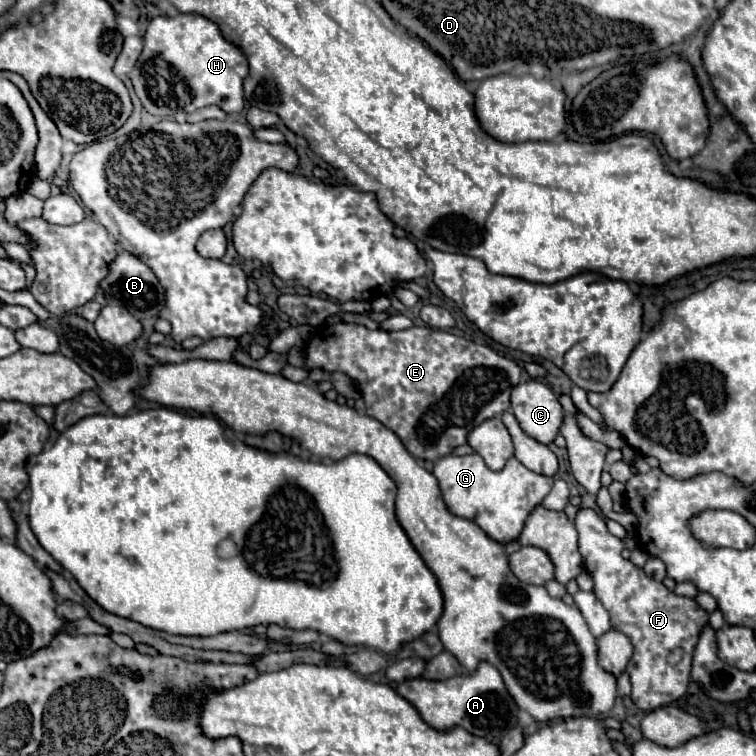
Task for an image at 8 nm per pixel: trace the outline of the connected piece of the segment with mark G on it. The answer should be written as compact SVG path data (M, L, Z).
M478 453L464 457L446 455L434 465L434 475L440 483L440 491L448 509L458 517L474 521L492 539L504 545L518 539L526 517L534 507L542 503L554 485L554 477L538 475L526 469L516 457L510 457L502 471L492 471L486 467Z

